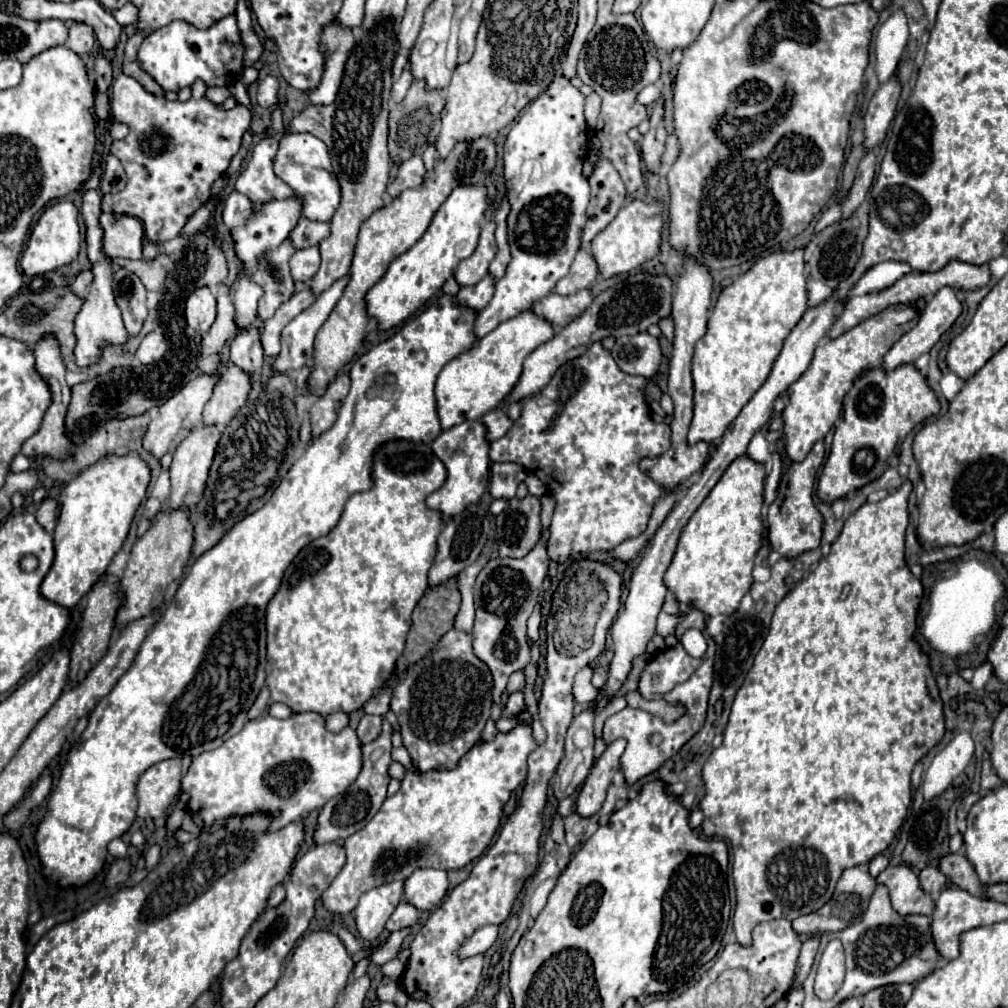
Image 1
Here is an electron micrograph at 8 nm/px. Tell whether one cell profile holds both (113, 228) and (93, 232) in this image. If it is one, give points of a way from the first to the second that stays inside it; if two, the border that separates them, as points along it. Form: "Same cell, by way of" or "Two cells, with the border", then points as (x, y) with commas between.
Two cells, with the border (103, 213), (101, 213), (101, 216), (99, 217), (99, 225), (100, 228), (103, 230), (102, 252), (107, 259), (112, 260)

